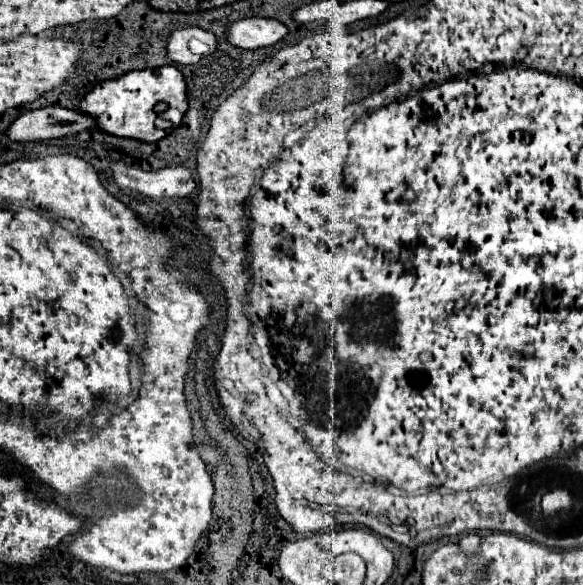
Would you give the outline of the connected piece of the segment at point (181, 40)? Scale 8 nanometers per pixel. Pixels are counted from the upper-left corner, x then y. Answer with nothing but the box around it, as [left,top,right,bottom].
[168,27,218,65]

